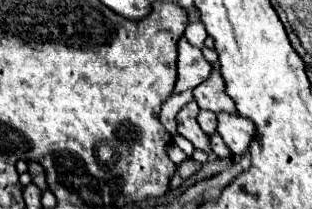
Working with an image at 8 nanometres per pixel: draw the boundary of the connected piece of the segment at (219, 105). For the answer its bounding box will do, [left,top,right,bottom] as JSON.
[193,68,237,114]

